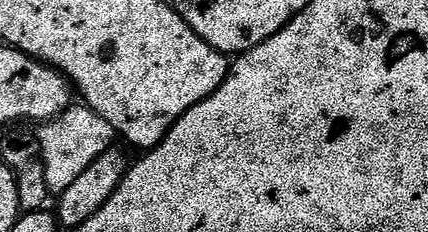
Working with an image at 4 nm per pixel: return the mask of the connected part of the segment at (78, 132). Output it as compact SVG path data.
M84 103L74 104L58 117L44 122L35 136L41 148L41 161L45 165L45 178L50 194L60 195L99 159L108 149L114 148L115 134L111 123Z

